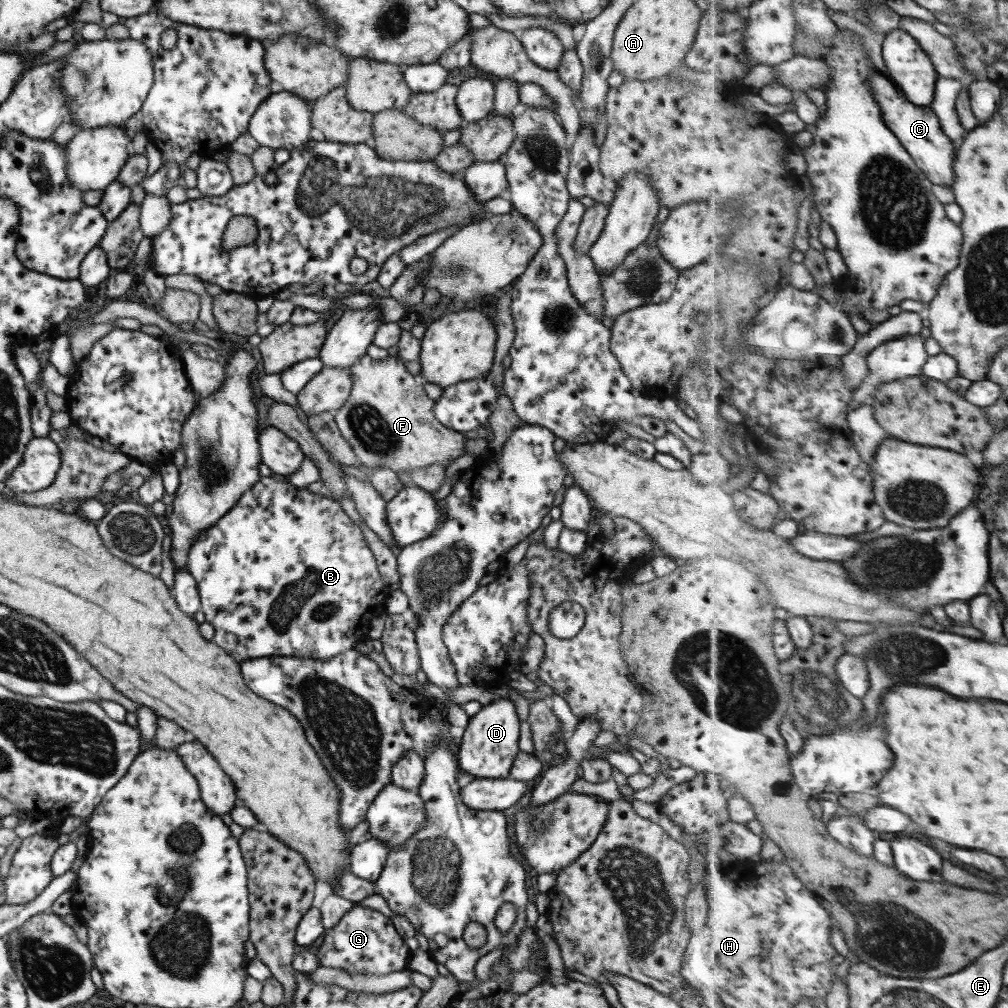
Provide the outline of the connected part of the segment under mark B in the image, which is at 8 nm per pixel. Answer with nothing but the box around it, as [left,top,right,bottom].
[186,477,391,662]

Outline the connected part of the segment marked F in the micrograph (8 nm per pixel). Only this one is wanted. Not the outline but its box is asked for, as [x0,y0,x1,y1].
[334,352,465,475]

